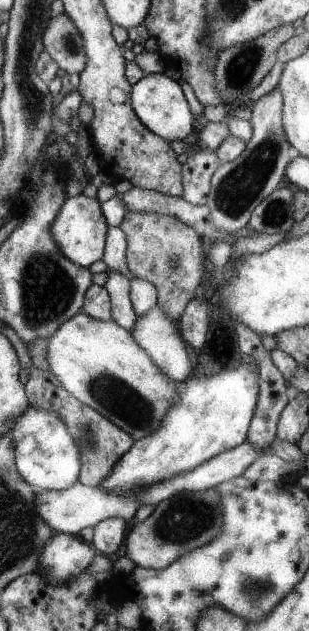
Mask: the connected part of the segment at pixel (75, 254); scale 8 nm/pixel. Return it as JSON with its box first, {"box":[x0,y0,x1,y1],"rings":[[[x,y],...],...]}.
{"box":[51,193,109,268],"rings":[[[80,193],[64,200],[62,208],[56,214],[56,220],[52,222],[51,232],[52,240],[60,248],[59,254],[66,256],[77,266],[87,268],[103,258],[103,249],[109,229],[103,211],[100,209],[100,202],[96,198],[86,198]]]}

